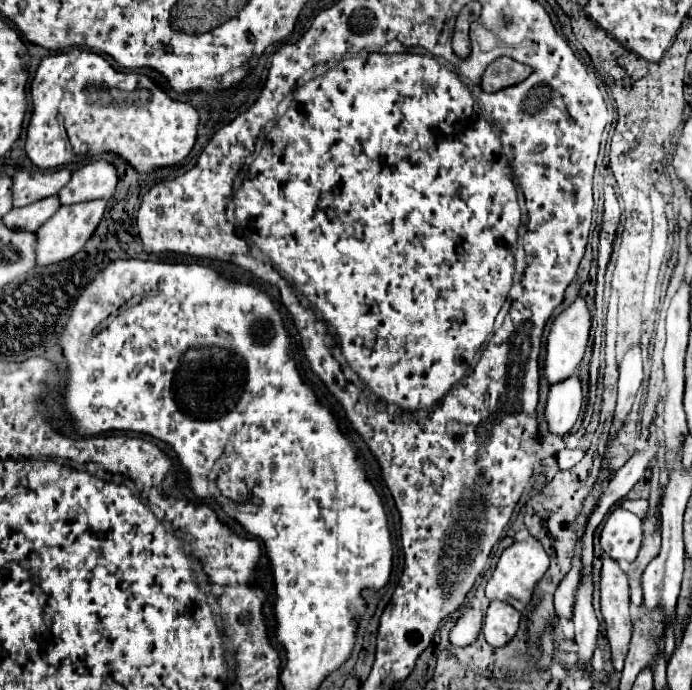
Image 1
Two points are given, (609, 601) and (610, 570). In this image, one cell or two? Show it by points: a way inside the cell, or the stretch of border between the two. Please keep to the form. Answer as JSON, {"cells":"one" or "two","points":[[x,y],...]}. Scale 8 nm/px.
{"cells":"one","points":[[609,586]]}

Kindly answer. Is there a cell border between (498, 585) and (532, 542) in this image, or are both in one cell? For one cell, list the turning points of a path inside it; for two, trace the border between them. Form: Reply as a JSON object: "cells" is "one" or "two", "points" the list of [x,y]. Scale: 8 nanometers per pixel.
{"cells":"one","points":[[515,573]]}

